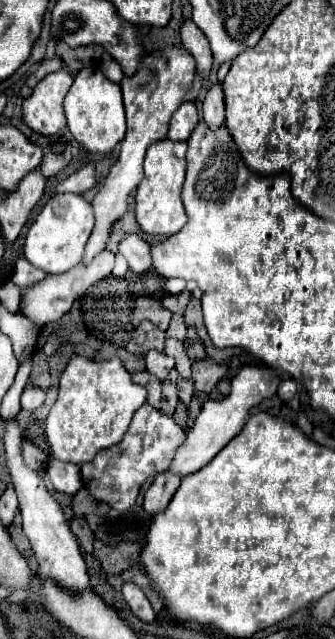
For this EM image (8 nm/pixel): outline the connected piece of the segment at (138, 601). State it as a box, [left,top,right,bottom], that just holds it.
[121,581,155,623]

